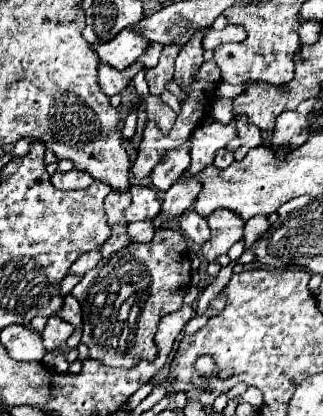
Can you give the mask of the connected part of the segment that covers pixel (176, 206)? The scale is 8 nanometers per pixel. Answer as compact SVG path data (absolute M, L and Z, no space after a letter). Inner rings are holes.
M179 179L173 185L173 189L169 189L169 193L165 193L163 209L161 209L161 213L157 215L155 221L169 221L169 219L175 219L177 215L183 215L193 205L199 191L201 191L199 181L195 181L195 179Z

